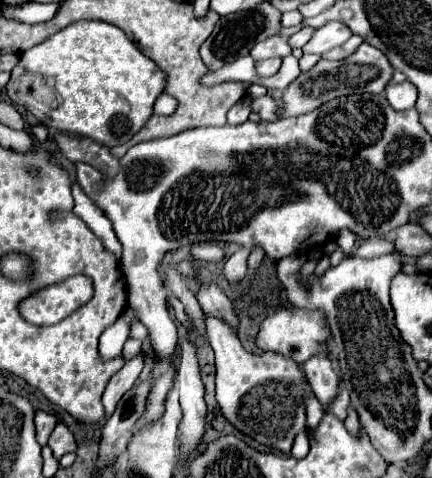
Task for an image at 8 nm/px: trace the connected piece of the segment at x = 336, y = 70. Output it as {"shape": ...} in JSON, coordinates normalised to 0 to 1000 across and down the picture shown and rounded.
{"shape":[[[840,88],[799,126],[785,126],[785,130],[738,126],[715,151],[697,151],[697,159],[683,172],[674,172],[669,184],[655,192],[655,205],[650,205],[655,209],[655,243],[697,243],[780,201],[836,197],[836,192],[882,197],[891,188],[891,180],[900,176],[905,159],[910,159],[910,138],[900,134],[896,117],[877,100]]]}

